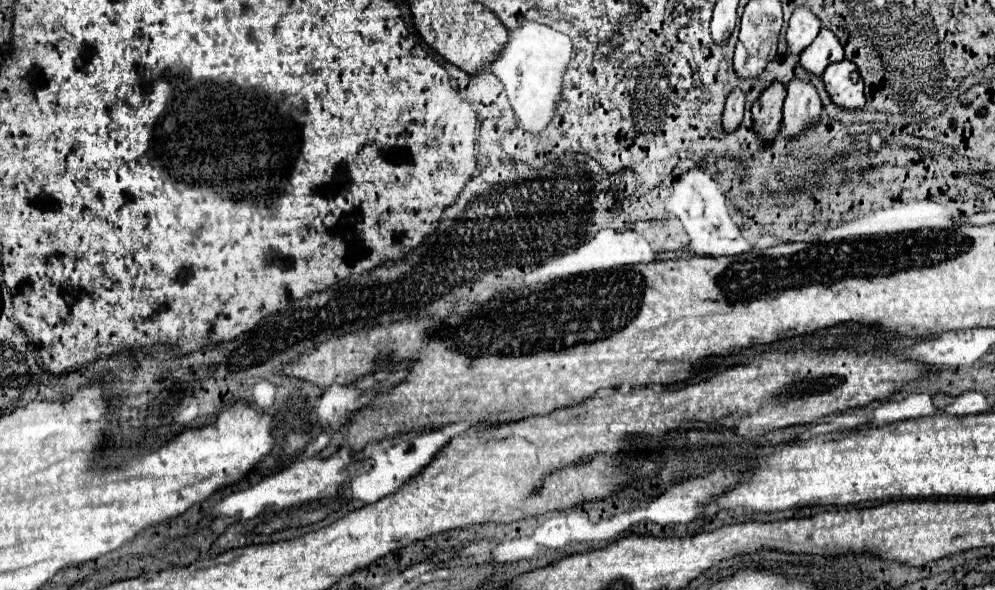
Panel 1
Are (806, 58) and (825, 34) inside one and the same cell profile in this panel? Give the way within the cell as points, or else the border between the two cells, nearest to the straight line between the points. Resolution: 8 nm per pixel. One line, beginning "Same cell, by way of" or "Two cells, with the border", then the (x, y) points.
Same cell, by way of (819, 55)

